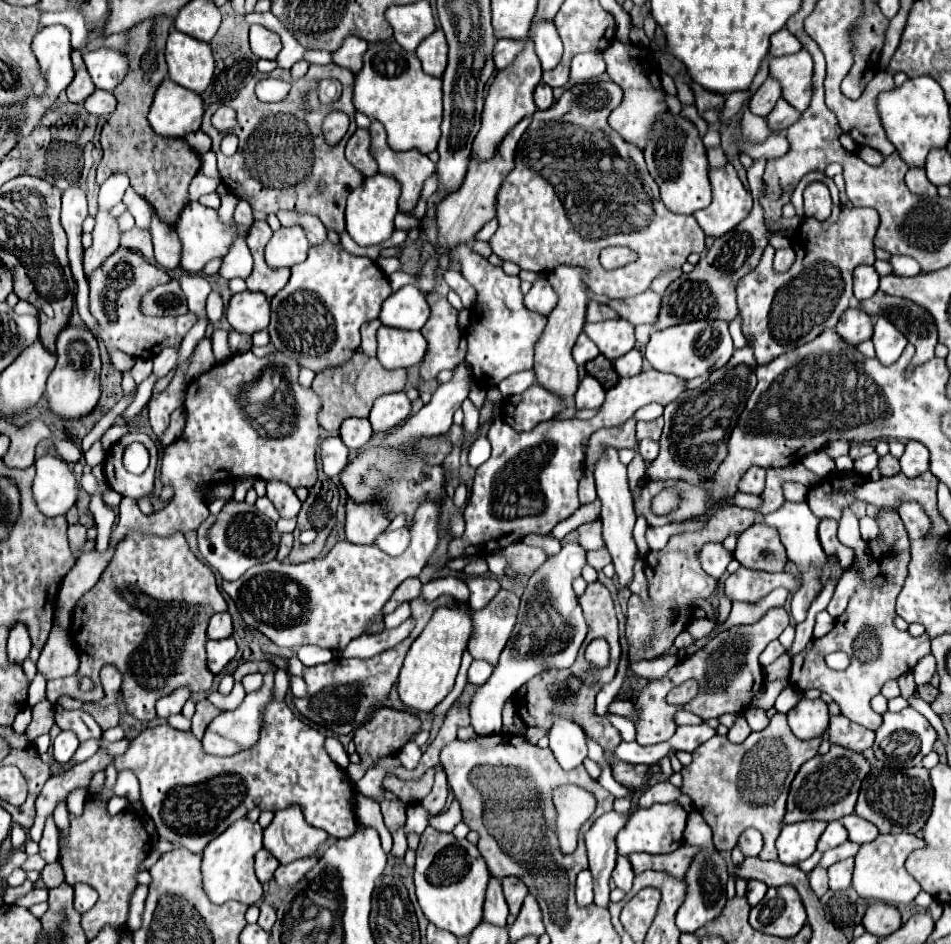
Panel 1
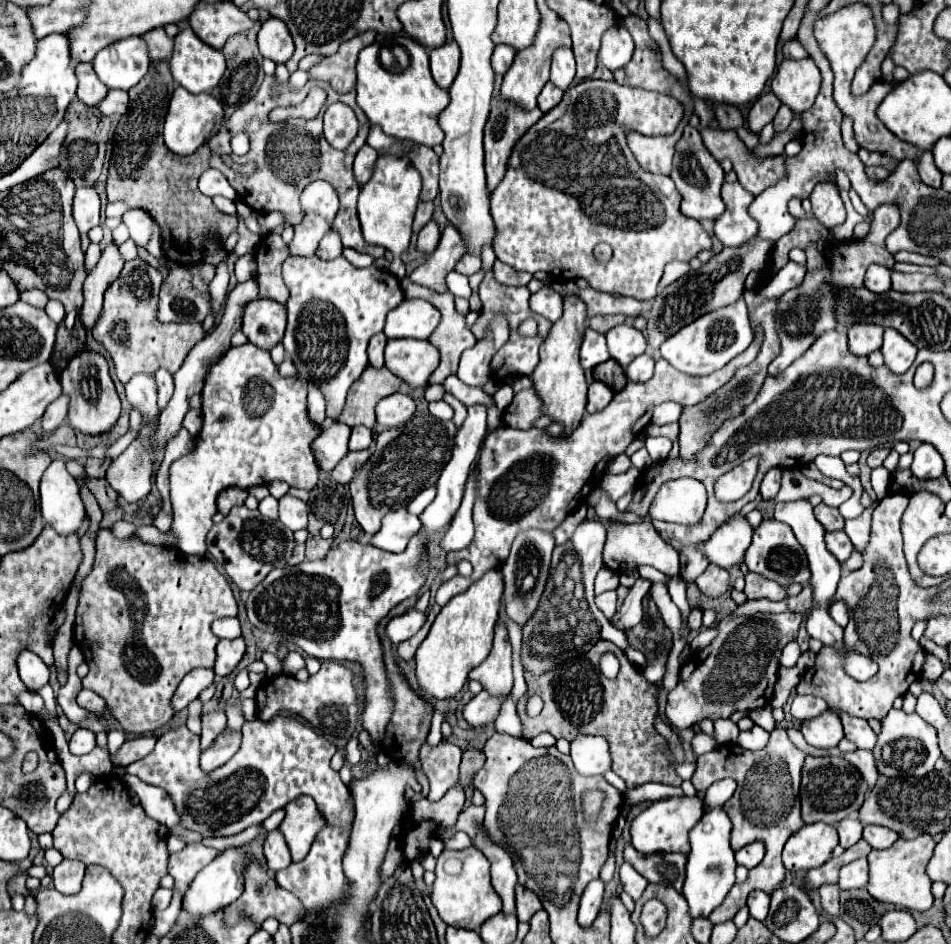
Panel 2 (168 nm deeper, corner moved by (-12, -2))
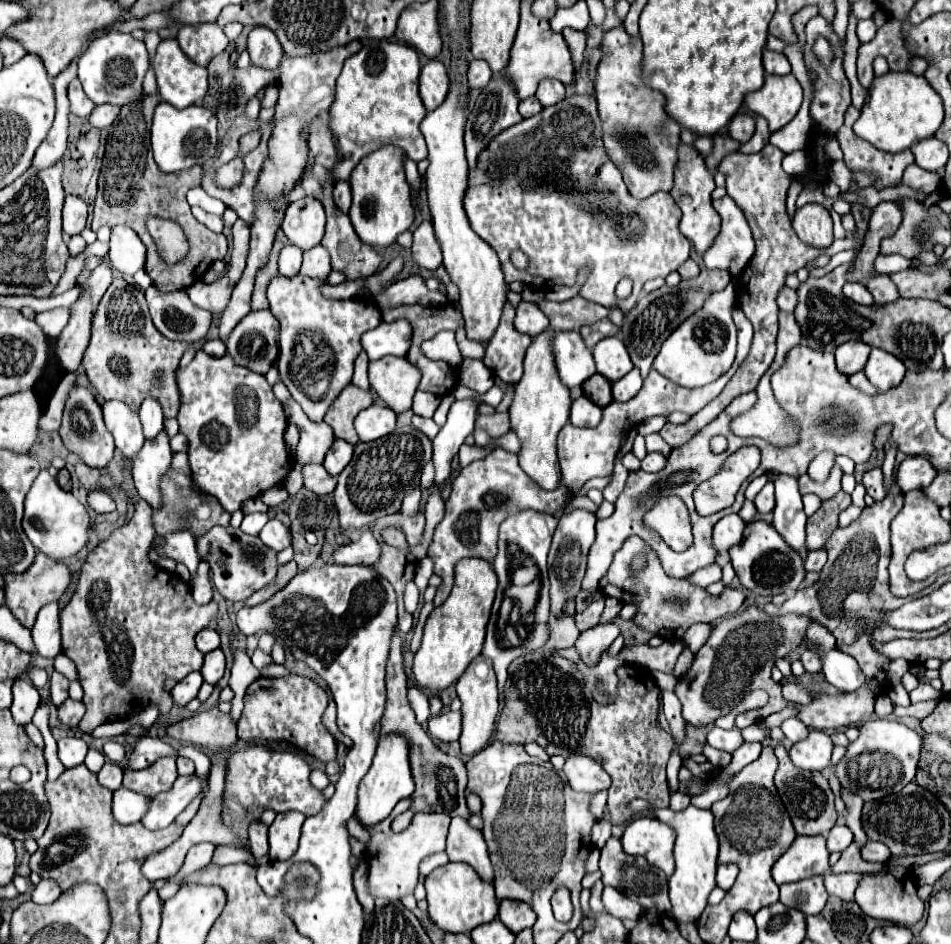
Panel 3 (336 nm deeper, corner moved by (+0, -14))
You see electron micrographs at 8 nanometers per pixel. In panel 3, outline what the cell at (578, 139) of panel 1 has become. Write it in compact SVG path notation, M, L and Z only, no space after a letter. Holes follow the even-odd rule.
M575 95L575 97L567 97L563 101L559 101L557 105L551 105L547 109L543 109L539 115L535 117L529 117L529 119L523 119L521 123L513 125L513 127L507 127L505 131L501 131L477 157L477 167L475 169L469 169L469 187L465 191L465 197L463 197L463 209L467 213L467 219L469 219L469 225L471 229L485 241L489 243L495 253L499 255L501 259L501 269L505 273L505 281L507 283L513 283L513 281L521 281L521 283L527 283L527 285L537 285L541 287L541 283L553 283L553 285L575 285L577 281L577 271L579 269L589 269L589 275L587 275L587 281L581 285L579 289L579 295L585 297L587 301L593 301L593 303L599 303L603 307L619 307L623 313L627 313L627 309L635 307L637 303L637 297L639 297L639 291L643 287L643 283L647 279L655 279L655 277L667 277L671 271L677 271L677 267L689 259L689 251L691 251L691 243L687 237L681 235L679 231L679 219L681 219L681 209L677 207L677 203L673 201L673 197L669 193L655 193L651 195L649 199L635 199L631 197L631 193L627 191L621 175L619 175L619 169L613 167L613 161L607 157L605 149L603 149L603 139L601 139L601 119L597 115L597 101L591 97L591 95ZM513 249L521 249L527 257L529 257L529 267L527 269L517 269L511 261L509 261L509 253ZM623 277L631 277L633 279L633 293L627 297L627 299L617 299L615 297L615 287L617 283L623 279Z

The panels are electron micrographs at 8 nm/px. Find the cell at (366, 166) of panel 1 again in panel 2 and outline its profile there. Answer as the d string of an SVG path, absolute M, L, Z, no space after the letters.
M363 145L363 147L359 149L359 153L357 153L357 157L355 157L355 167L353 167L353 169L355 169L355 179L357 179L357 183L365 185L365 183L371 179L377 157L379 157L379 153L377 153L373 147L369 147L369 145Z

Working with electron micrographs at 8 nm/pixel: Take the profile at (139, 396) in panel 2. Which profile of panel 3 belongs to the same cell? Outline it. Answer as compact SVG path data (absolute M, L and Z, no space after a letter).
M105 401L101 409L105 425L115 437L115 447L125 457L135 457L145 443L139 417L123 401Z

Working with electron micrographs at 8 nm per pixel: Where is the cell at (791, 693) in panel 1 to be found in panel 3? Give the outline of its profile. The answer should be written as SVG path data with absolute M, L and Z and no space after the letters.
M791 717L787 719L783 725L781 725L785 737L791 741L791 743L797 743L797 741L803 741L807 735L809 735L809 729L805 727L805 723L797 717Z

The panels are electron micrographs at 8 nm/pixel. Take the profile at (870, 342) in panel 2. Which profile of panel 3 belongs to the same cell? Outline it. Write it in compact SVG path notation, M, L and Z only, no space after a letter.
M847 341L847 343L839 345L835 351L837 369L843 375L853 375L857 371L863 371L867 357L869 357L869 351L871 351L871 347L857 343L857 341Z

